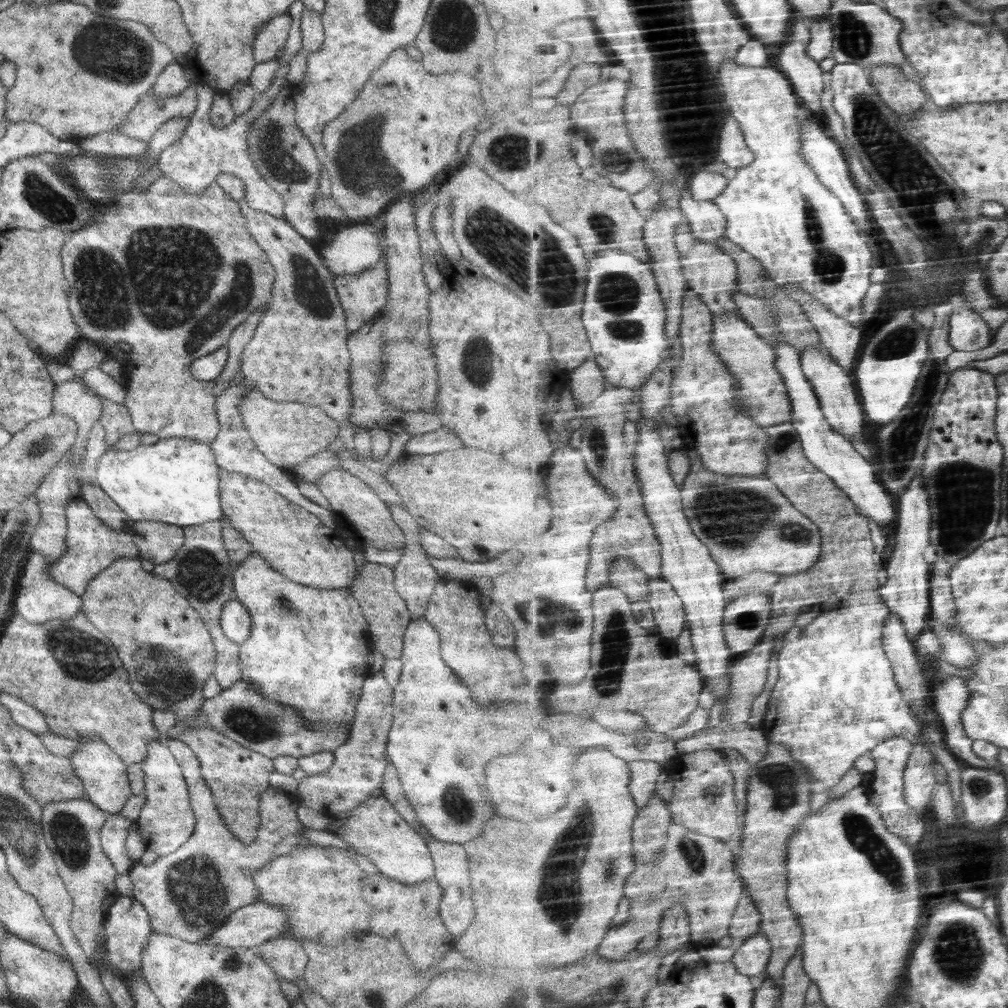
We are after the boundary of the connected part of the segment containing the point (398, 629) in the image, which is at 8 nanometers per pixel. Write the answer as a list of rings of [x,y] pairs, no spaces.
[[[364,558],[364,566],[347,587],[362,608],[375,648],[385,659],[401,658],[405,631],[414,621],[404,599],[396,592],[394,579],[392,566],[373,563]]]

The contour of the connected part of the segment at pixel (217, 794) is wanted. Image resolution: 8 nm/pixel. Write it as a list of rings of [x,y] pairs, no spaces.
[[[202,722],[200,728],[188,728],[188,730],[180,732],[177,741],[186,743],[195,753],[201,765],[202,777],[204,777],[210,791],[212,791],[214,805],[216,805],[216,809],[218,809],[218,813],[222,815],[224,821],[226,821],[230,832],[234,833],[234,837],[238,837],[242,843],[252,843],[256,839],[256,831],[260,827],[260,814],[258,814],[260,797],[270,787],[269,776],[271,772],[275,771],[273,762],[270,758],[260,755],[258,752],[253,752],[249,748],[244,748],[236,744],[234,740],[222,736],[220,732],[212,730],[210,724],[204,726],[204,723],[206,722]]]

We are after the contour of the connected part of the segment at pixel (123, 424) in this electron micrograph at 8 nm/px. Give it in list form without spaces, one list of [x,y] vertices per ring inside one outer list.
[[[99,394],[98,397],[102,399],[102,414],[99,416],[98,422],[104,429],[104,440],[107,446],[114,445],[124,435],[136,431],[125,404],[106,399]]]

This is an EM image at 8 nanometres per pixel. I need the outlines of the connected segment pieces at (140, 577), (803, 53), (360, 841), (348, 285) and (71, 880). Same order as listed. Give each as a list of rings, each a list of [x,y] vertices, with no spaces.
[[[122,556],[121,559],[114,560],[114,562],[99,572],[86,587],[86,592],[82,596],[82,608],[80,612],[86,613],[86,617],[90,620],[91,624],[96,626],[96,629],[100,630],[116,648],[118,658],[122,662],[126,671],[128,671],[128,683],[132,688],[132,691],[142,700],[144,703],[150,705],[153,710],[169,710],[174,713],[176,720],[178,719],[194,719],[194,715],[202,715],[202,703],[206,700],[202,697],[201,689],[205,685],[205,681],[210,675],[214,674],[215,667],[215,645],[211,640],[211,635],[206,629],[206,625],[200,619],[198,612],[190,606],[190,603],[186,600],[185,596],[182,596],[174,586],[172,586],[169,580],[162,578],[162,576],[156,576],[152,572],[146,572],[139,564],[140,556]]]
[[[797,14],[796,24],[792,30],[792,40],[784,48],[780,66],[788,72],[788,76],[794,80],[794,86],[802,98],[806,98],[806,104],[820,112],[820,118],[824,119],[824,100],[822,94],[826,90],[826,72],[822,70],[820,62],[810,56],[808,46],[812,42],[812,27],[814,20],[808,20],[808,16]]]
[[[372,796],[352,810],[329,818],[326,830],[348,842],[356,853],[366,856],[382,875],[402,884],[420,884],[434,878],[434,863],[424,838],[384,796]]]
[[[385,252],[380,264],[364,271],[358,275],[338,275],[333,280],[350,333],[374,320],[388,299]]]
[[[86,798],[50,802],[44,804],[42,811],[42,832],[46,846],[54,856],[58,876],[62,878],[74,905],[70,915],[70,930],[97,971],[94,956],[98,955],[98,946],[102,944],[103,924],[110,905],[122,895],[115,885],[117,870],[100,844],[100,829],[107,817],[107,813]]]

